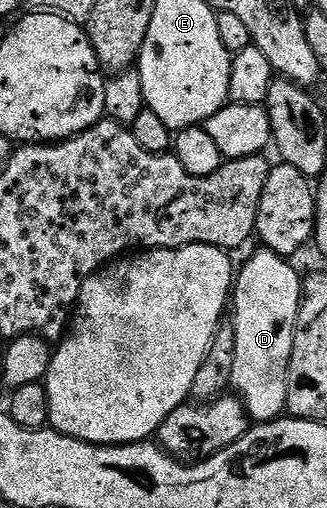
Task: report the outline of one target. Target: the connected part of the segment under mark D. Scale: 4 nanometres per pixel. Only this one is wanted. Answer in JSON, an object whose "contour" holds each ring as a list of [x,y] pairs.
{"contour":[[[263,247],[257,250],[241,269],[239,266],[230,294],[230,324],[234,327],[234,371],[230,385],[253,422],[271,423],[288,407],[288,368],[294,351],[302,277],[296,274],[291,260]]]}

